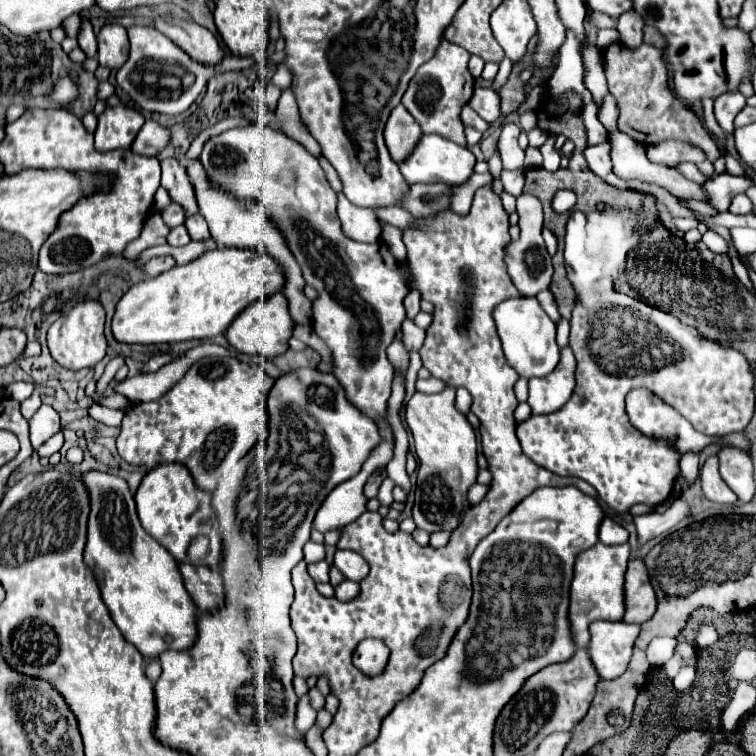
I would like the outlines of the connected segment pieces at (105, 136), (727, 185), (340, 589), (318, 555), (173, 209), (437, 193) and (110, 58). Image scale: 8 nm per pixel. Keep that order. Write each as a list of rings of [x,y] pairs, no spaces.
[[[107,106],[97,120],[95,150],[99,152],[129,148],[145,122],[137,110],[127,106]]]
[[[729,172],[713,174],[703,184],[705,202],[717,212],[727,212],[735,194],[745,192],[751,186],[751,180],[745,176],[731,176]]]
[[[343,580],[339,586],[335,586],[335,598],[337,600],[347,602],[347,600],[355,598],[357,594],[359,594],[359,584],[355,584],[351,580]]]
[[[309,540],[309,542],[305,544],[303,552],[305,552],[305,562],[307,562],[307,564],[325,558],[325,548],[323,548],[323,544],[315,544],[313,540]]]
[[[171,204],[169,208],[165,208],[161,212],[163,216],[163,222],[169,226],[169,228],[175,228],[175,226],[181,226],[185,222],[185,214],[183,214],[183,206],[179,204]]]
[[[415,184],[409,186],[407,198],[403,198],[401,208],[413,216],[429,216],[437,210],[449,208],[451,186],[447,184]]]
[[[107,24],[97,34],[97,60],[107,68],[121,68],[129,56],[127,30],[119,24]]]

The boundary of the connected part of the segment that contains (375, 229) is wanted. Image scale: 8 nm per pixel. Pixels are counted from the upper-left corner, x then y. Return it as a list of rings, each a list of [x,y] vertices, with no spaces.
[[[343,192],[337,194],[337,200],[337,214],[343,226],[343,234],[357,242],[377,242],[377,238],[381,236],[381,226],[375,212],[347,202],[347,196]]]

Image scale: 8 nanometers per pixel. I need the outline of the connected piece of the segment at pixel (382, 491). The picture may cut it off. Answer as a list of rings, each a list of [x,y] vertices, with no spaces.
[[[389,478],[383,480],[383,484],[381,484],[381,488],[379,488],[379,494],[377,494],[377,500],[379,500],[381,504],[391,506],[391,502],[393,502],[393,494],[391,494],[393,486],[395,486],[395,484],[393,484]]]

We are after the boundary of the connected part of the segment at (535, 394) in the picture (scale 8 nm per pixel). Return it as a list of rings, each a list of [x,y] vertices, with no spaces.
[[[569,346],[561,348],[561,360],[555,370],[543,378],[529,380],[529,404],[533,414],[549,414],[559,410],[575,388],[575,356]]]

